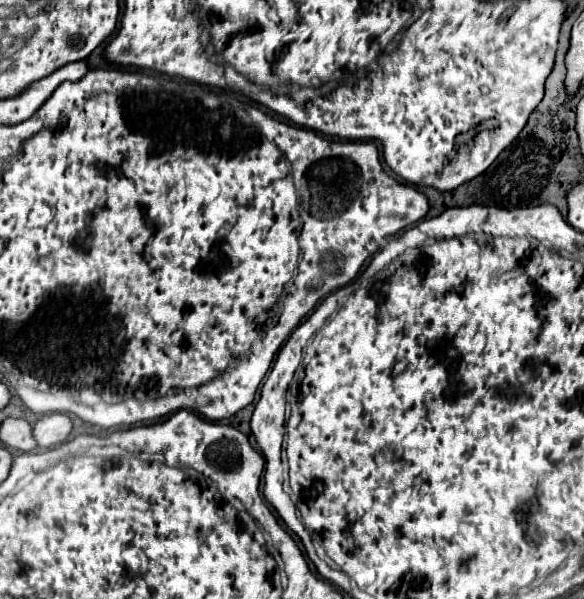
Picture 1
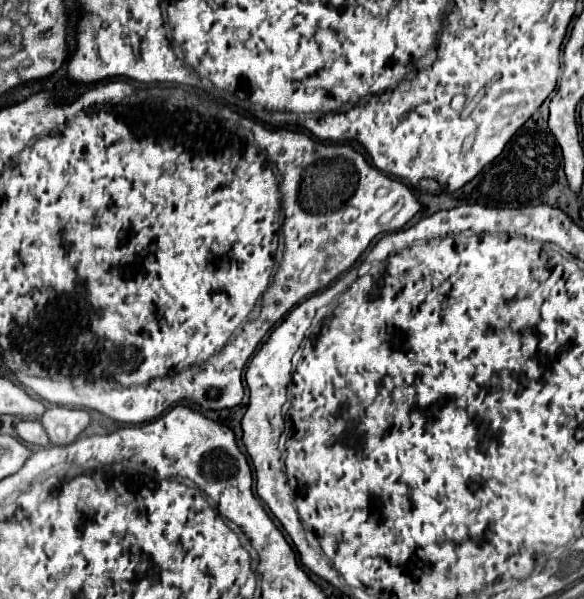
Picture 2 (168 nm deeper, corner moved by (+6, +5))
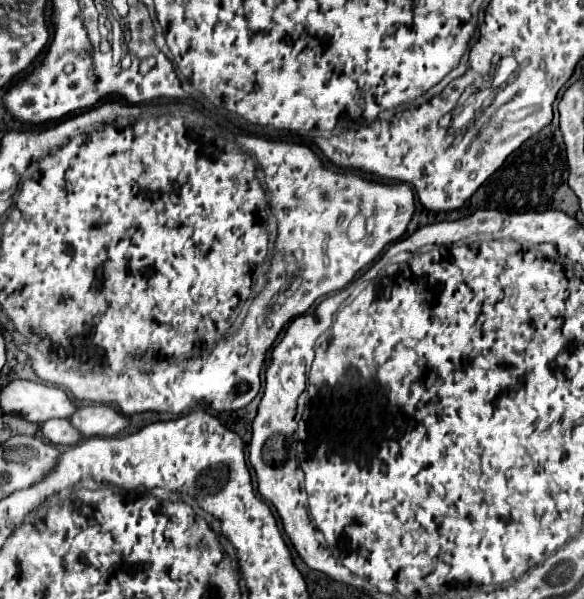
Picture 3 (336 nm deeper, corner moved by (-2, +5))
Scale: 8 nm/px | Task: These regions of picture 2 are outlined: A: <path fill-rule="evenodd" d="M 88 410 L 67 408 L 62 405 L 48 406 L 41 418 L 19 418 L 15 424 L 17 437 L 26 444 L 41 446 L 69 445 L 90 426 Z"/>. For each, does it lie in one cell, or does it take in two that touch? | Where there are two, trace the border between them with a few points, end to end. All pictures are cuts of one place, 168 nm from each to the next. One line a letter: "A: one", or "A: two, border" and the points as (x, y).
A: two, border (39, 419), (45, 432), (51, 444)

